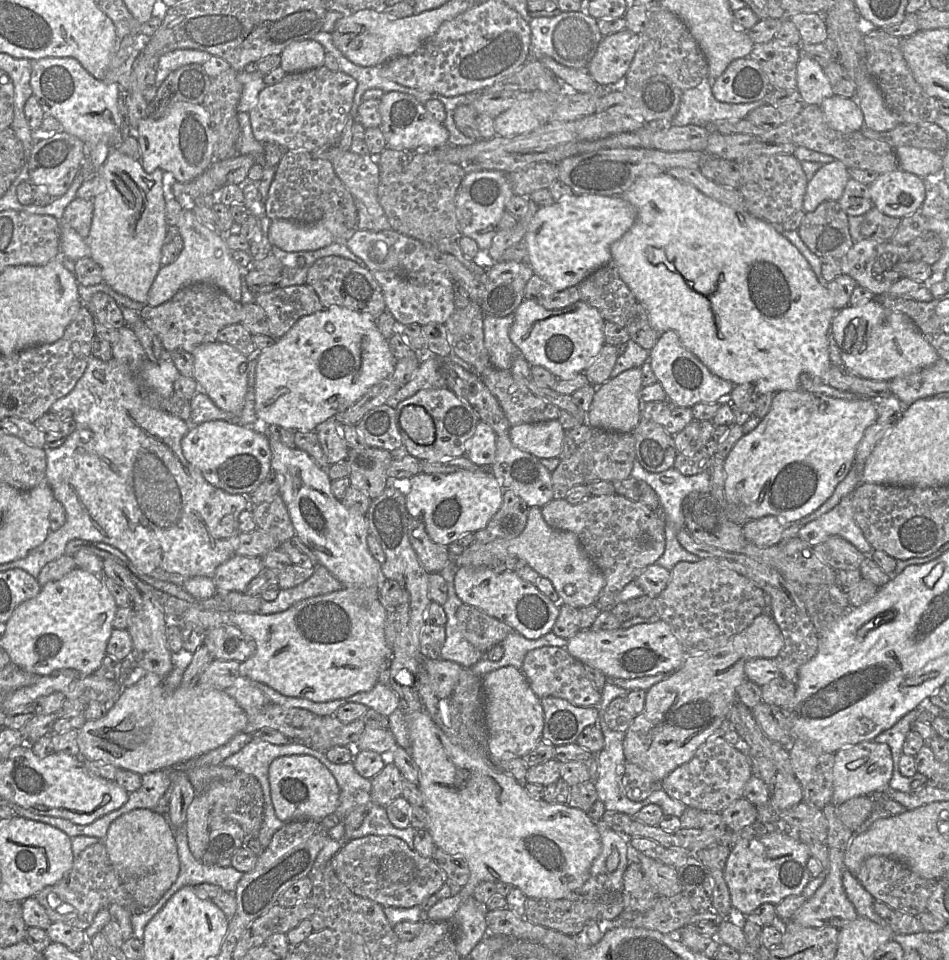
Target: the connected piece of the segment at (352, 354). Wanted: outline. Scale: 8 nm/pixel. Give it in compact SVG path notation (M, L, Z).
M331 305L303 316L271 347L257 353L257 418L266 425L275 424L292 431L315 431L318 424L352 406L380 381L391 378L396 361L389 340L384 338L376 320L367 313Z

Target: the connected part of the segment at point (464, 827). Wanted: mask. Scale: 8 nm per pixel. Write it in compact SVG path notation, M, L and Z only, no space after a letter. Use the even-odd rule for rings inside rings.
M424 709L407 714L406 724L411 743L410 754L418 766L419 789L423 796L423 808L427 813L426 830L431 835L435 845L441 848L444 852L464 857L470 870L469 880L463 887L461 887L458 894L438 900L427 911L430 921L451 921L459 906L467 898L472 896L476 886L482 881L491 881L495 883L502 881L511 884L515 888L519 888L527 898L535 899L561 899L566 897L569 893L575 892L586 882L590 876L592 863L601 853L602 849L601 837L597 824L590 819L587 812L571 807L568 804L553 804L548 803L543 799L535 799L531 797L526 791L523 783L519 783L516 779L507 774L496 772L488 764L486 764L486 754L488 753L486 753L474 740L457 740L457 743L454 743L452 739L436 725L431 716Z

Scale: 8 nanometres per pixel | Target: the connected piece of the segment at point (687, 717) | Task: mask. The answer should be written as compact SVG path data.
M769 609L718 648L697 655L687 655L679 669L646 690L643 711L634 717L625 731L623 749L627 762L651 772L660 782L674 769L688 762L699 746L718 735L722 723L728 719L731 704L737 698L738 688L746 680L745 663L754 658L775 659L783 647L781 630L767 610Z

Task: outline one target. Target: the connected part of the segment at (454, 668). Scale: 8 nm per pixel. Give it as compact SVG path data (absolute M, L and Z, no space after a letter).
M424 658L422 664L427 671L429 685L439 701L450 699L463 667L453 661L430 658Z

